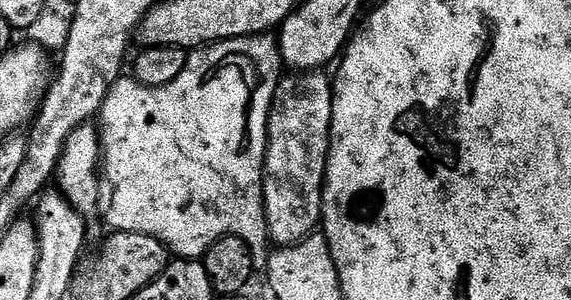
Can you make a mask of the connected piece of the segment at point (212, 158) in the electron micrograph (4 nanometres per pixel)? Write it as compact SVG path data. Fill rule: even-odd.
M270 33L250 34L244 38L224 38L221 42L213 42L202 48L195 48L188 53L187 63L181 72L181 76L177 76L177 80L173 80L164 86L146 86L141 84L133 76L120 76L118 80L111 86L111 90L105 96L103 101L103 109L101 111L101 119L103 118L103 126L101 125L101 166L105 171L105 182L111 185L111 203L106 203L105 214L107 210L107 222L111 225L110 229L115 232L124 234L144 234L145 236L153 236L160 242L162 246L167 247L172 255L178 256L183 260L199 260L207 253L211 245L219 238L226 238L232 234L238 238L244 238L247 241L247 247L251 249L251 255L255 258L256 271L263 272L267 269L267 260L269 257L269 235L267 233L267 217L265 216L265 208L263 207L263 172L267 160L267 119L271 117L271 103L275 100L275 89L279 87L279 79L281 77L281 55L279 53L279 43Z

